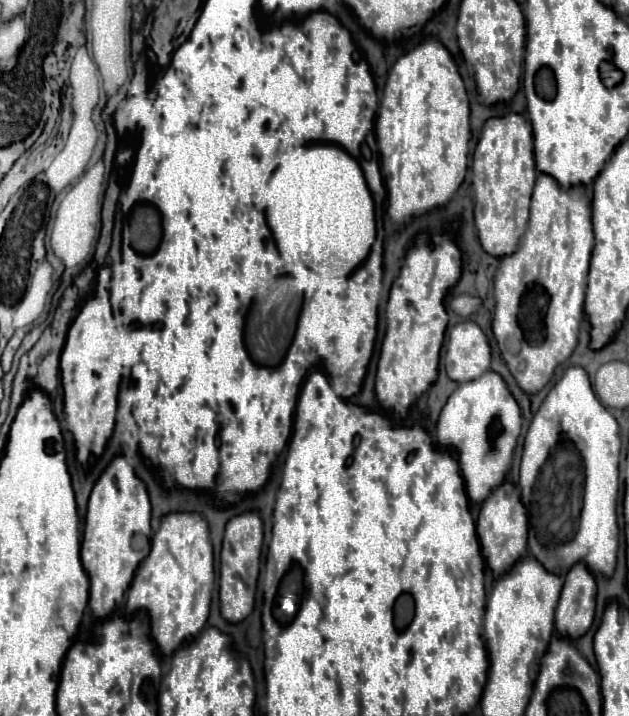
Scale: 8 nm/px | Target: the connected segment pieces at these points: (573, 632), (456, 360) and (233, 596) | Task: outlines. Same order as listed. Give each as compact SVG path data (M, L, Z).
M587 565L571 567L565 577L561 599L555 613L555 631L559 637L577 639L593 623L595 615L595 575Z
M475 321L457 323L447 341L447 375L457 383L473 381L489 369L489 363L491 349L481 327Z
M247 511L235 515L227 521L223 549L221 549L221 577L219 577L219 595L223 617L231 623L245 619L253 611L255 601L255 581L259 573L259 555L264 542L264 526L257 511Z

